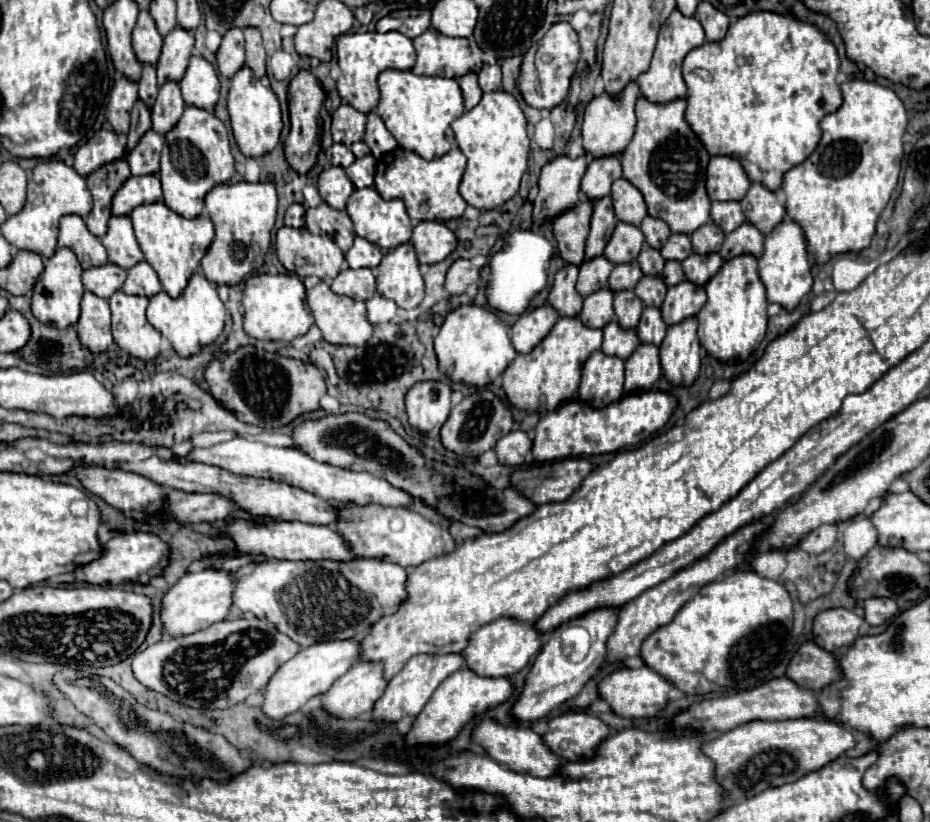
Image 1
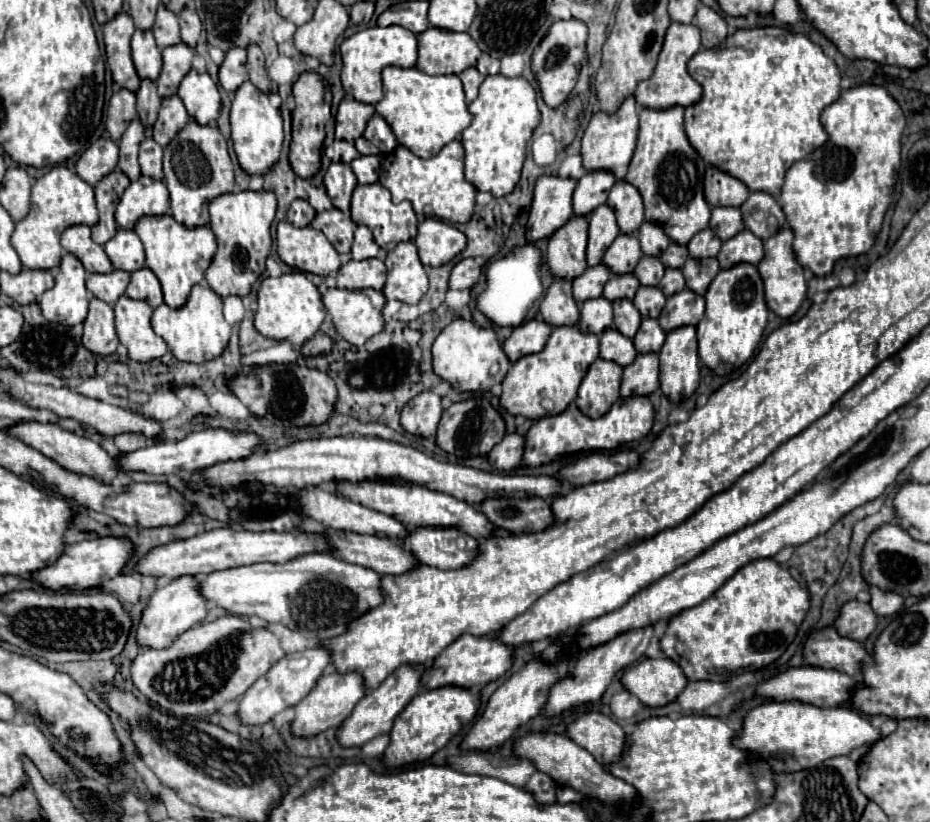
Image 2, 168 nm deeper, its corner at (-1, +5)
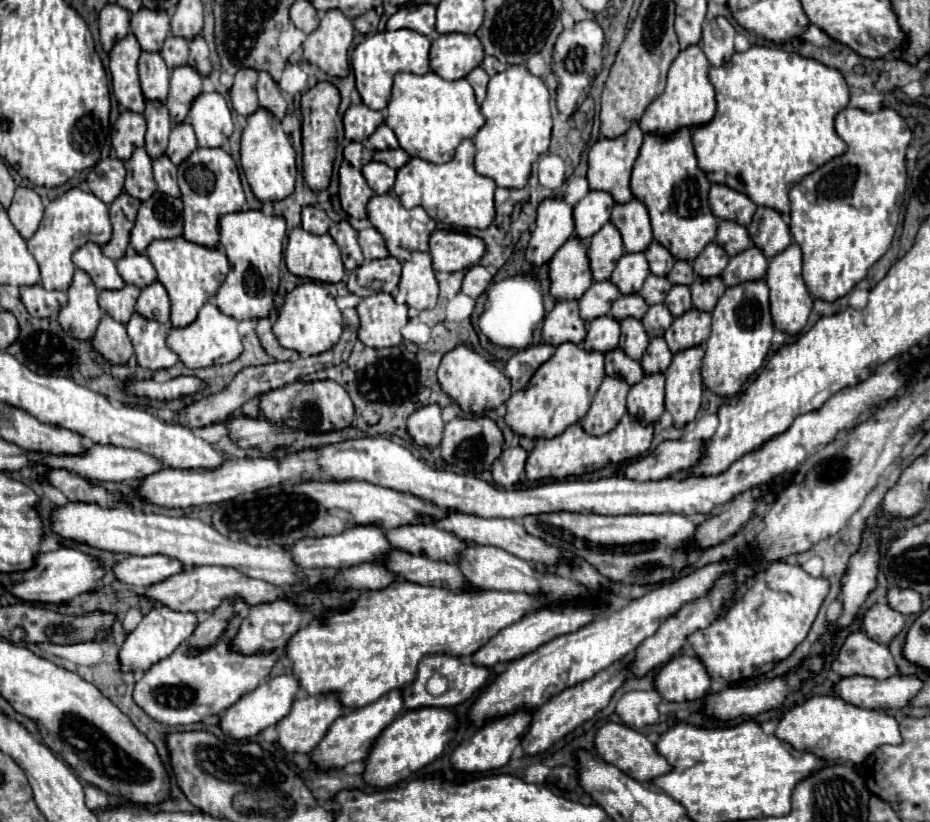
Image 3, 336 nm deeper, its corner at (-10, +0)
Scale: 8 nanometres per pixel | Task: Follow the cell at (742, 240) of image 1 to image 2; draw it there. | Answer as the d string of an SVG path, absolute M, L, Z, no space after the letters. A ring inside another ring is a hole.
M745 229L723 243L717 259L721 267L733 267L735 263L757 265L763 259L763 241Z

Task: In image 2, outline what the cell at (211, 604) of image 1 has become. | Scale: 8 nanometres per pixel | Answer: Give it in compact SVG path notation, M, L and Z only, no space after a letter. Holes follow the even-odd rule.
M191 575L173 579L169 585L157 589L147 601L147 607L143 609L141 621L137 625L137 635L135 635L137 645L167 649L181 633L199 625L205 619L205 615L207 615L207 601L203 595L199 595L199 579Z

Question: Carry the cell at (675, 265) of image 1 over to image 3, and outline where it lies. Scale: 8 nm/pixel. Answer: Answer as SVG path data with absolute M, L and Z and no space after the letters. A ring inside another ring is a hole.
M676 284L672 286L672 290L666 296L666 304L668 310L674 316L680 316L680 312L686 312L688 308L692 308L692 298L690 298L690 288L684 284Z

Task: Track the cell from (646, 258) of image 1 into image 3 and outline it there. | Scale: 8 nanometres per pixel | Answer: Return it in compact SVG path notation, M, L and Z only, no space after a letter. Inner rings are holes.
M650 274L640 290L640 296L644 296L644 300L648 300L648 304L660 304L660 302L664 302L668 288L672 288L672 282L666 276Z

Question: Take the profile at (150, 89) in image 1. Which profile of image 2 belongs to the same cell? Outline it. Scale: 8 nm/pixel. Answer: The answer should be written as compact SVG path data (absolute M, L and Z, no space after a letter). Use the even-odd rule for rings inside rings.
M149 79L141 81L141 87L137 91L137 113L145 129L151 129L155 125L159 107L161 107L161 97L157 93L155 83Z

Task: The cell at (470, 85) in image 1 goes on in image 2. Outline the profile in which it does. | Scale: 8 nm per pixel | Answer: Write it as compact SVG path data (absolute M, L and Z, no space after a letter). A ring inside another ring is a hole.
M469 67L469 69L465 69L463 73L459 73L459 79L463 81L465 95L467 95L467 103L471 103L471 101L477 97L477 93L479 93L479 85L483 83L485 77L483 77L475 67Z

